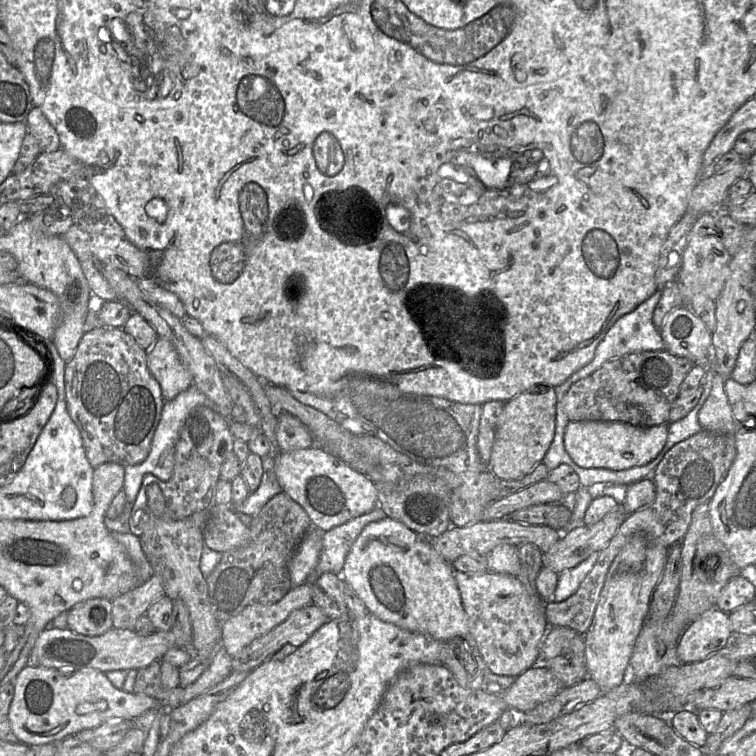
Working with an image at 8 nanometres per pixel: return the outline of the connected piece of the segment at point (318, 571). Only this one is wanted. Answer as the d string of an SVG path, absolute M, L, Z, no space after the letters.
M376 507L367 514L323 532L320 558L307 582L314 582L325 572L341 575L347 554L362 530L368 524L386 517L385 512L380 507Z

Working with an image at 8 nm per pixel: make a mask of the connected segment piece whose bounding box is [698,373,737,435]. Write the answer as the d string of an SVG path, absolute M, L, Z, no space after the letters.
M720 373L715 374L712 390L699 411L698 420L702 430L734 435L737 421L725 392L725 379Z

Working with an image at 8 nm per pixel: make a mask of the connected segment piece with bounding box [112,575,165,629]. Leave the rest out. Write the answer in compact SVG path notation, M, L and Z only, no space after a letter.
M152 575L129 592L112 600L113 627L133 629L137 619L146 614L153 602L165 595L162 580Z

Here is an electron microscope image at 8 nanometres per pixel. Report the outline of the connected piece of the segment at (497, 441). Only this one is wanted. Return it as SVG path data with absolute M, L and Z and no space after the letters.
M536 387L505 402L498 419L488 469L500 480L522 478L543 461L554 437L555 387Z

